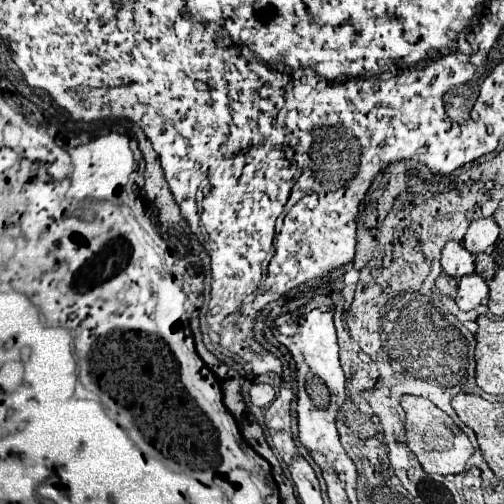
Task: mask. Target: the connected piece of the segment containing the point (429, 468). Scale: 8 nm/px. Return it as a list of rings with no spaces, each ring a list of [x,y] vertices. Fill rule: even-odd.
[[[404,396],[402,408],[406,410],[406,434],[408,434],[408,448],[418,456],[422,468],[428,474],[460,474],[466,468],[468,458],[474,454],[474,448],[468,436],[456,426],[456,422],[434,406],[430,400],[420,396]]]

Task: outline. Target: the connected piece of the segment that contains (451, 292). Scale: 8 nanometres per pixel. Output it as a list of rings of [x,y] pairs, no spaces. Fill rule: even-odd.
[[[442,272],[438,278],[436,278],[436,286],[438,290],[444,294],[444,296],[456,296],[456,288],[458,288],[458,278],[452,278],[448,276],[446,272]]]

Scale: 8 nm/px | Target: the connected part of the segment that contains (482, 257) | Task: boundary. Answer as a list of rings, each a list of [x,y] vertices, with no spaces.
[[[476,254],[476,274],[480,274],[486,282],[492,280],[496,272],[496,262],[490,254]]]

